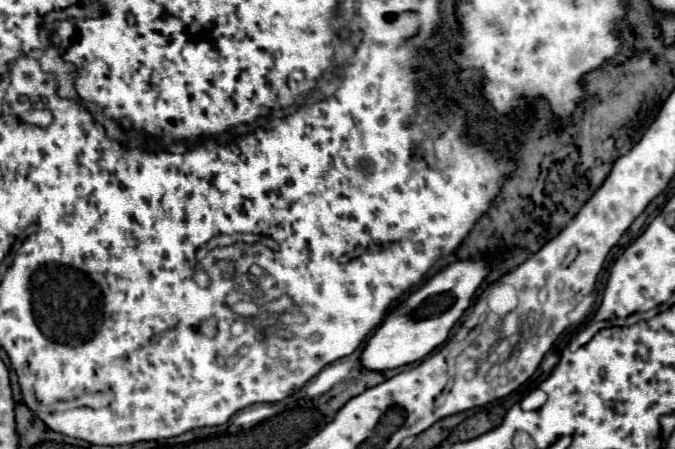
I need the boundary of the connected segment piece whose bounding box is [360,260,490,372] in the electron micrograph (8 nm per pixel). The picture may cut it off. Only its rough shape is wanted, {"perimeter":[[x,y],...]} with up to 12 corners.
{"perimeter":[[490,260],[454,262],[398,304],[360,354],[370,372],[438,348]]}

